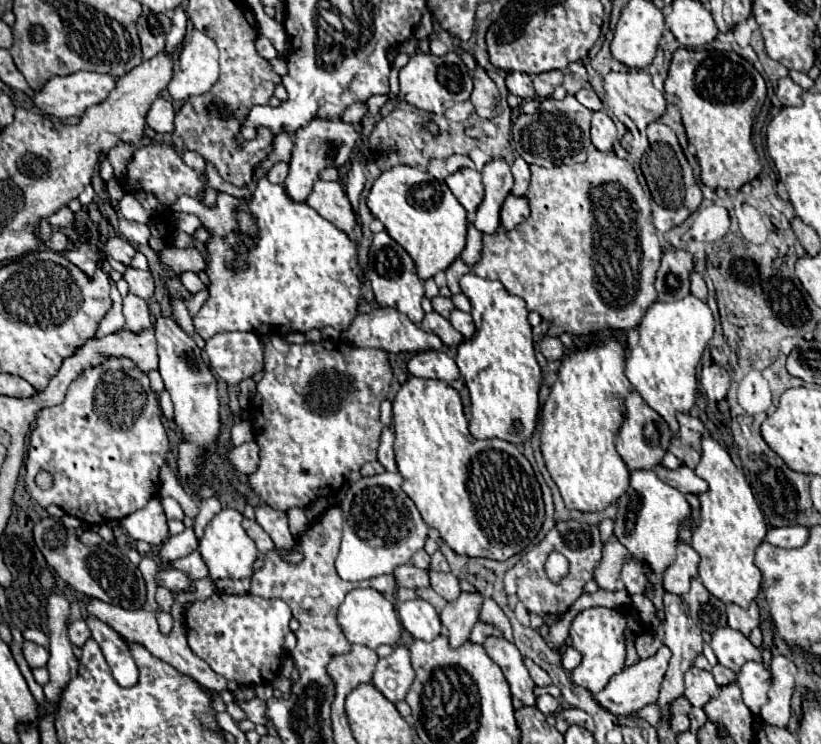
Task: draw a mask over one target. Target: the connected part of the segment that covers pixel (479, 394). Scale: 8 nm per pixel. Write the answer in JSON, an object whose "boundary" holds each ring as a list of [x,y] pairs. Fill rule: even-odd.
{"boundary":[[[465,274],[459,284],[471,300],[471,316],[477,318],[475,336],[459,344],[455,358],[473,406],[469,432],[477,440],[499,438],[511,444],[523,444],[535,432],[541,386],[541,366],[535,358],[525,300],[507,294],[499,280]]]}

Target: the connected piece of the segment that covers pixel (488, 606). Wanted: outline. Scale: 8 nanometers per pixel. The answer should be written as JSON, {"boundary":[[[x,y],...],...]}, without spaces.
{"boundary":[[[487,598],[485,602],[483,602],[483,608],[481,608],[481,618],[479,618],[481,622],[485,622],[485,624],[491,624],[491,626],[495,626],[507,640],[513,640],[513,634],[511,634],[511,624],[509,624],[509,620],[507,620],[507,616],[503,614],[503,610],[491,600],[491,598]]]}

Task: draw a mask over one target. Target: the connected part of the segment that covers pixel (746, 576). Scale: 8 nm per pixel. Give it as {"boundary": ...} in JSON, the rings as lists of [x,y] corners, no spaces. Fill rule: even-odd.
{"boundary":[[[703,438],[701,462],[695,468],[695,474],[709,484],[709,492],[701,494],[701,524],[693,532],[691,546],[701,556],[699,578],[703,586],[725,604],[737,604],[747,608],[761,590],[761,572],[755,566],[755,548],[763,542],[767,532],[767,522],[751,486],[747,484],[743,472],[733,464],[725,448],[719,446],[713,438]]]}

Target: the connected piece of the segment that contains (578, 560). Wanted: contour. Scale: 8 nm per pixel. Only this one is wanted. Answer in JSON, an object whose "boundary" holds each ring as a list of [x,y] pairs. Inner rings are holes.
{"boundary":[[[579,520],[557,522],[557,526],[541,540],[541,544],[537,544],[533,550],[529,550],[511,570],[507,570],[505,592],[517,594],[529,612],[535,612],[535,614],[559,612],[559,614],[563,614],[583,594],[585,584],[593,578],[595,568],[601,562],[601,554],[603,554],[603,542],[601,542],[597,524],[585,524]],[[555,550],[565,554],[569,560],[569,574],[559,584],[549,582],[543,572],[543,564],[545,564],[547,556]]]}

